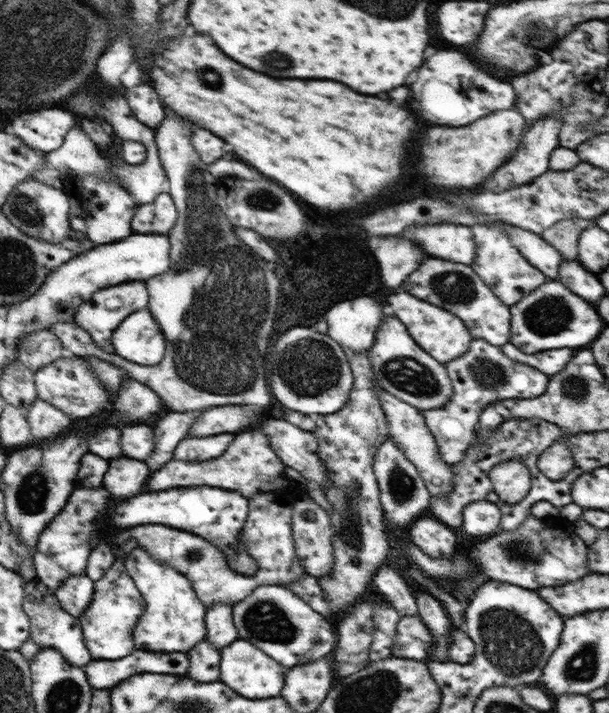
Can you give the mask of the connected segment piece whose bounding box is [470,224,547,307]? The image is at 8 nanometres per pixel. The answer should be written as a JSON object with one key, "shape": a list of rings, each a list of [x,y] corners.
{"shape":[[[474,224],[474,226],[470,226],[470,229],[472,229],[474,241],[476,241],[476,258],[470,267],[478,273],[478,276],[506,306],[511,307],[516,304],[522,300],[522,297],[528,296],[530,292],[547,281],[546,276],[520,254],[519,248],[512,244],[502,225],[484,224],[479,226]]]}

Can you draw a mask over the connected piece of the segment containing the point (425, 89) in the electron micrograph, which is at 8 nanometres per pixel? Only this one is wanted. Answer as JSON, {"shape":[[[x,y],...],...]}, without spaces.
{"shape":[[[440,48],[428,58],[426,68],[428,72],[418,72],[418,80],[410,84],[414,96],[408,96],[408,104],[412,110],[424,110],[416,112],[416,116],[428,122],[440,126],[462,126],[476,122],[476,118],[482,118],[488,112],[516,109],[516,93],[512,86],[484,74],[484,70],[458,50]]]}

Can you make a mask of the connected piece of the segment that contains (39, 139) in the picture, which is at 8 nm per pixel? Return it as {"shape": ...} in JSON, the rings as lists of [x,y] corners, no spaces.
{"shape":[[[57,106],[18,116],[9,131],[26,145],[45,154],[60,148],[75,125],[76,114]]]}

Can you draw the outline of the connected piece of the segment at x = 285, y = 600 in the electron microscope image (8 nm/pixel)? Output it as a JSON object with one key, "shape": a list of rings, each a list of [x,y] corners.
{"shape":[[[260,585],[248,597],[231,607],[233,624],[239,638],[250,641],[250,644],[286,668],[332,654],[338,640],[334,626],[326,621],[325,616],[282,585]]]}

